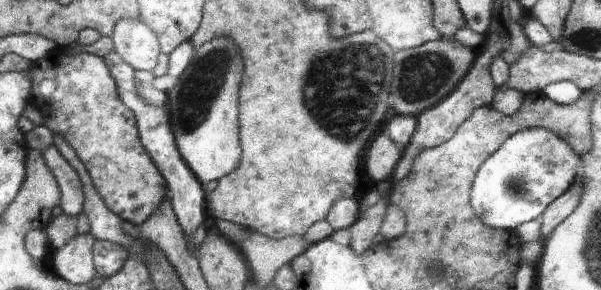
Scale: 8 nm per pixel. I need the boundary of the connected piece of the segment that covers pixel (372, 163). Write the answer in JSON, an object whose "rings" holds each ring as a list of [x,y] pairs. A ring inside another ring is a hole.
{"rings":[[[383,132],[377,135],[366,158],[366,174],[370,183],[373,185],[389,179],[398,159],[400,159],[400,146]]]}

